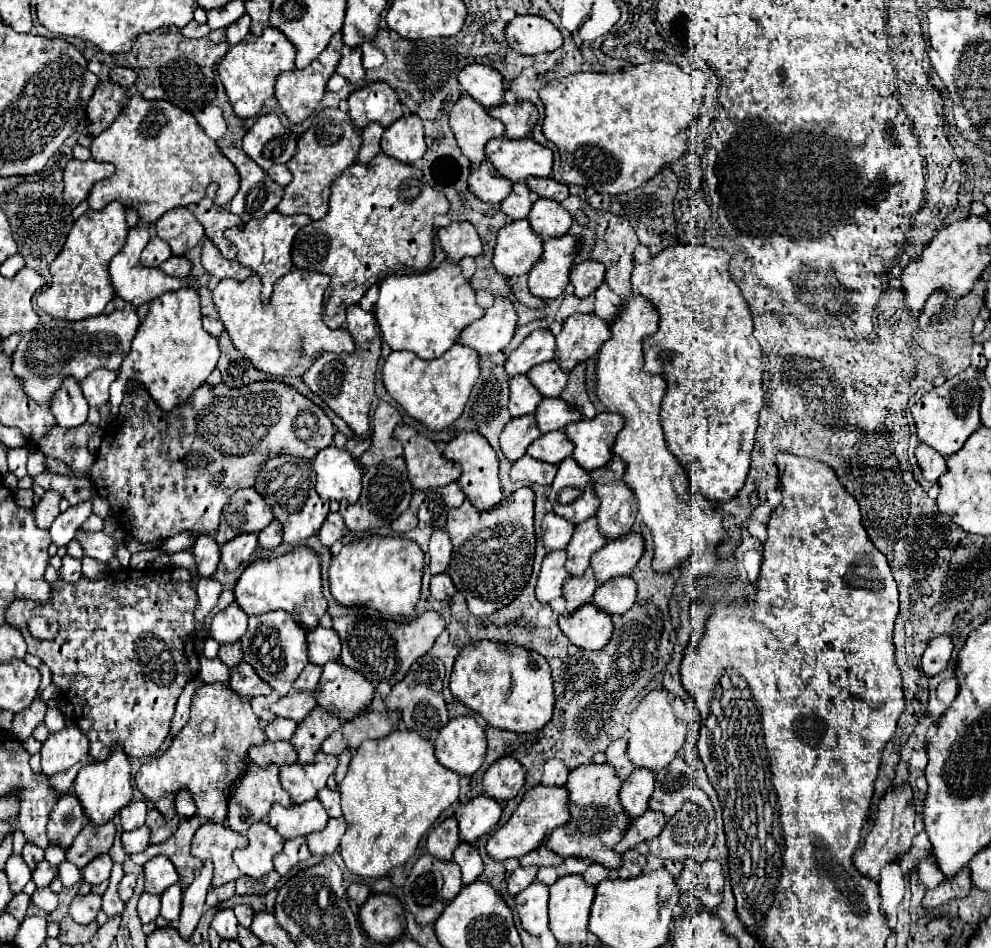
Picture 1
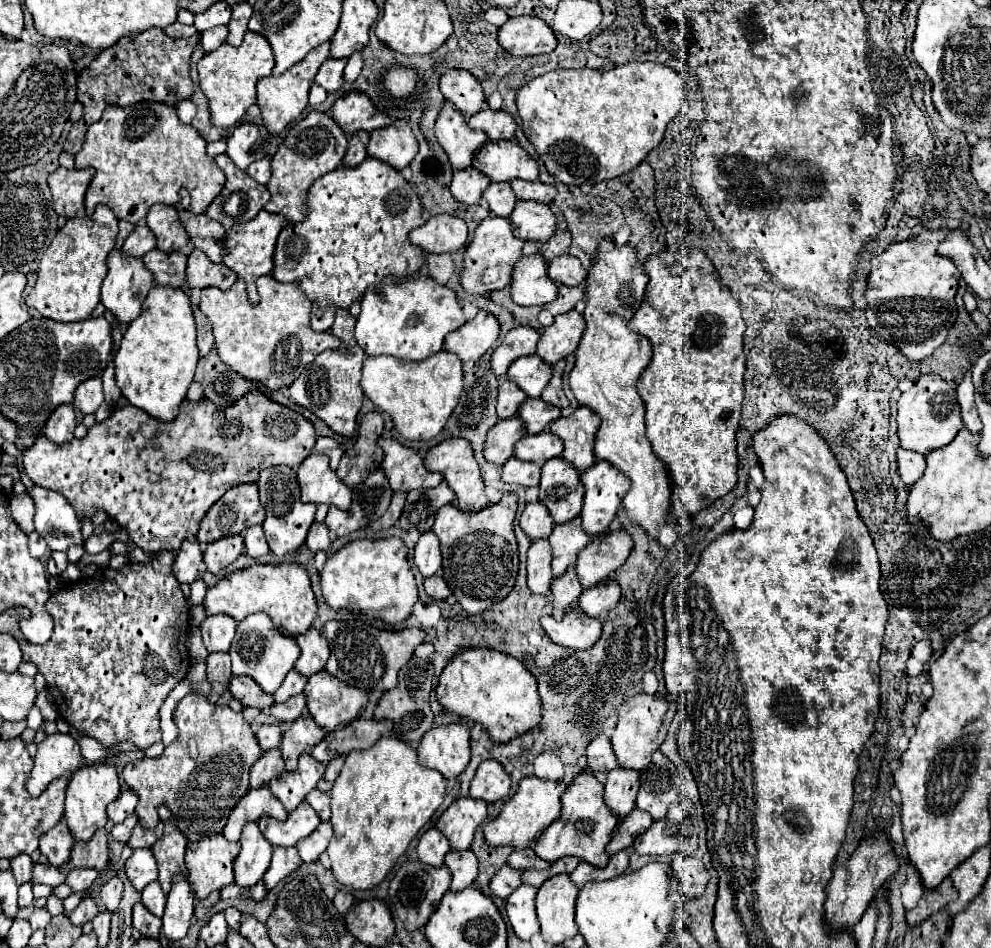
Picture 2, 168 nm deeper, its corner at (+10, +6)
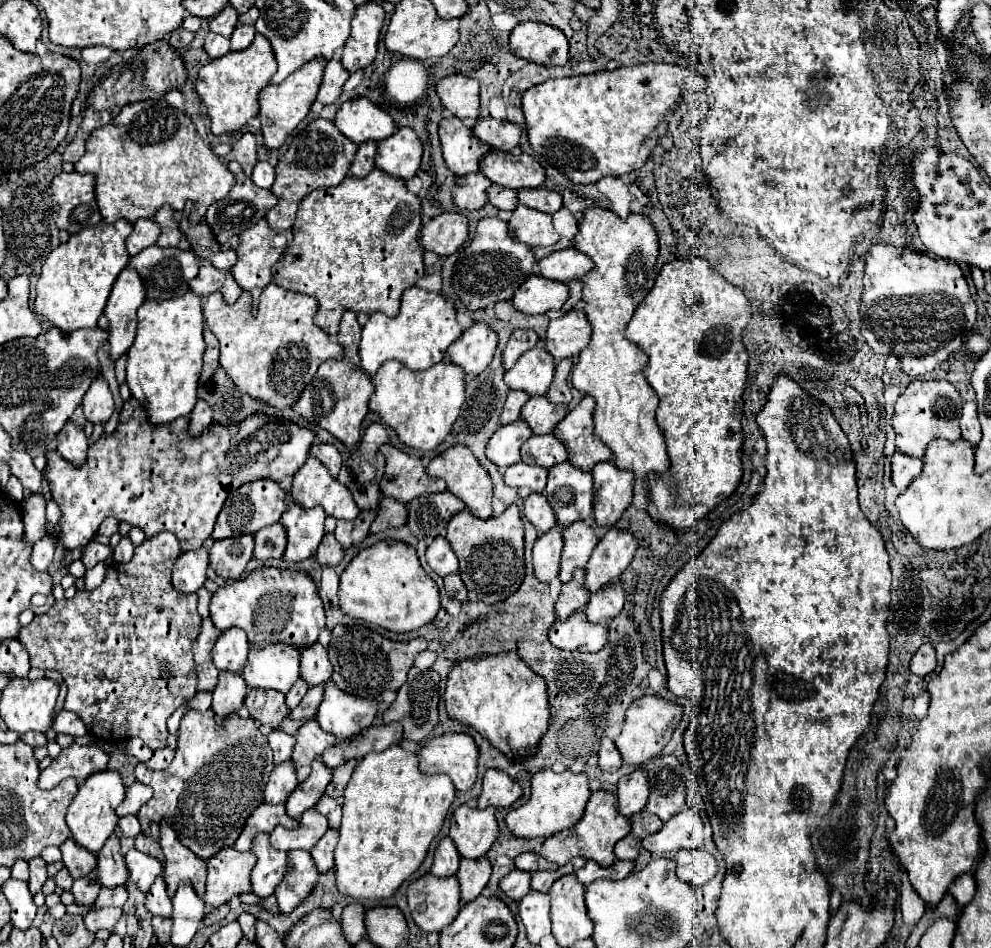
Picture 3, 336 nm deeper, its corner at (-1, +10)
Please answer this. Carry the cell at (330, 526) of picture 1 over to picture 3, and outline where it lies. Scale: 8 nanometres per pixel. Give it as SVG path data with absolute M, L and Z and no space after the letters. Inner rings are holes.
M326 533L322 537L322 543L316 551L316 559L320 561L320 565L338 565L340 559L344 557L344 547L336 541L334 533Z

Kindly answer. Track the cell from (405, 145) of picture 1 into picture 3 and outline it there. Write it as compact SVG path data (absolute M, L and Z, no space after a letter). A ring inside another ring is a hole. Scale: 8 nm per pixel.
M398 127L394 135L378 141L376 167L390 175L410 179L416 175L420 161L422 143L412 127Z

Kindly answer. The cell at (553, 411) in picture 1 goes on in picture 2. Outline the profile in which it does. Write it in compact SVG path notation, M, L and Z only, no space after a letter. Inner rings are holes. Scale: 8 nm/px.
M525 399L519 407L519 419L525 423L529 435L537 435L547 429L551 421L561 415L561 409L545 403L543 399Z

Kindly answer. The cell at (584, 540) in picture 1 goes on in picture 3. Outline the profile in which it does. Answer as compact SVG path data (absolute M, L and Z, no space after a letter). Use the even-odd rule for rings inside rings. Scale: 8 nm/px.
M588 521L572 523L572 527L564 529L562 537L564 537L564 551L562 551L558 579L562 583L566 583L568 579L572 579L574 569L586 567L596 543L598 543L598 537Z

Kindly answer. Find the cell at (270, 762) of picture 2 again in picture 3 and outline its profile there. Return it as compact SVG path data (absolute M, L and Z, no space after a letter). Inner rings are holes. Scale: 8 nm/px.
M290 761L274 765L270 779L266 783L266 789L264 789L264 801L266 803L284 803L296 785L298 785L296 769Z

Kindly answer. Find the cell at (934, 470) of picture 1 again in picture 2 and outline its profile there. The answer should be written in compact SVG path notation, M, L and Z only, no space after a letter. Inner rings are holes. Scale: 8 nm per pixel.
M901 447L897 449L897 473L901 481L911 487L925 471L925 457L913 451L903 451Z

